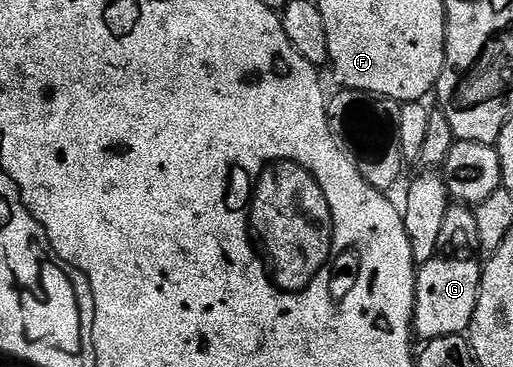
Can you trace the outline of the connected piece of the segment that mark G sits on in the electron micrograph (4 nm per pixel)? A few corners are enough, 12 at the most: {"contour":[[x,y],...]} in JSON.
{"contour":[[472,258],[419,265],[417,341],[464,336],[478,306]]}

